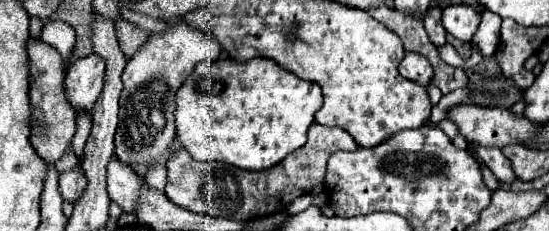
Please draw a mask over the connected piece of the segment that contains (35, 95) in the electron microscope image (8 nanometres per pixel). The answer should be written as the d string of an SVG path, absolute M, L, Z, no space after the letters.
M41 39L27 41L27 57L29 57L29 101L31 101L29 141L41 159L57 161L71 147L71 139L75 135L75 109L71 109L63 89L65 67L59 53Z

